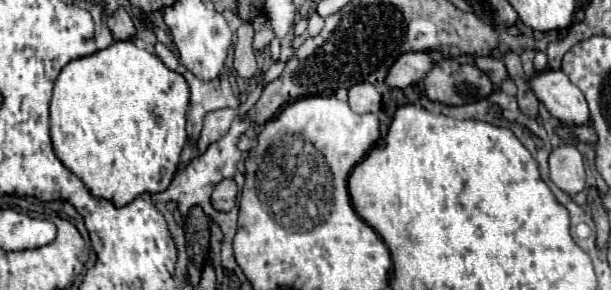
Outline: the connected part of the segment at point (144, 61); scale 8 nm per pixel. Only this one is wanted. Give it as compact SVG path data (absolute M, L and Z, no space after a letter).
M119 40L119 42L113 42L109 48L105 50L97 50L95 54L89 54L89 56L83 56L83 58L77 58L77 60L71 60L63 70L61 74L57 76L55 80L55 88L53 88L53 100L51 100L51 140L53 140L53 148L55 148L55 154L57 158L75 174L83 180L83 184L91 190L93 196L97 198L105 198L105 200L111 200L113 204L117 206L123 206L123 204L129 204L133 198L137 198L139 194L155 194L155 192L163 192L171 178L173 178L173 172L177 170L177 164L179 164L179 156L181 156L181 150L187 142L187 134L185 134L185 114L187 114L187 106L189 106L189 86L187 86L187 80L179 74L179 72L173 72L169 70L161 58L157 58L155 54L147 52L147 50L141 50L137 48L131 40Z

